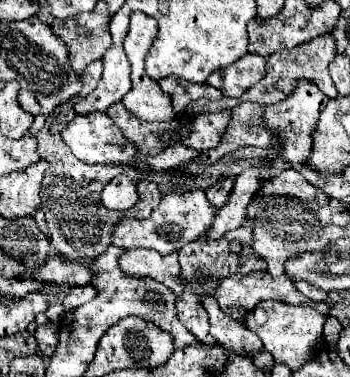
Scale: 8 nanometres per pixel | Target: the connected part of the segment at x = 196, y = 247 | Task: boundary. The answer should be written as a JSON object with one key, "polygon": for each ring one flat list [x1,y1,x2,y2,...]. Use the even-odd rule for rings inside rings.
{"polygon":[[241,226,233,232,227,232,221,240,209,240,207,238,199,238,191,244,187,244,185,248,179,250,179,264,181,264,181,272,213,272,213,284,217,284,223,276,227,274,249,274,251,270,265,270,265,262,257,256,253,256,253,252,247,252,247,248,251,248,251,236,253,236,253,230,247,226],[239,240,241,244,247,244,247,248,239,254,233,254,229,244]]}

